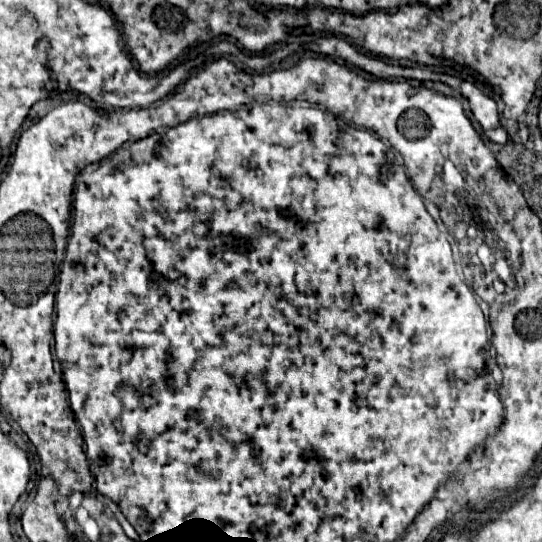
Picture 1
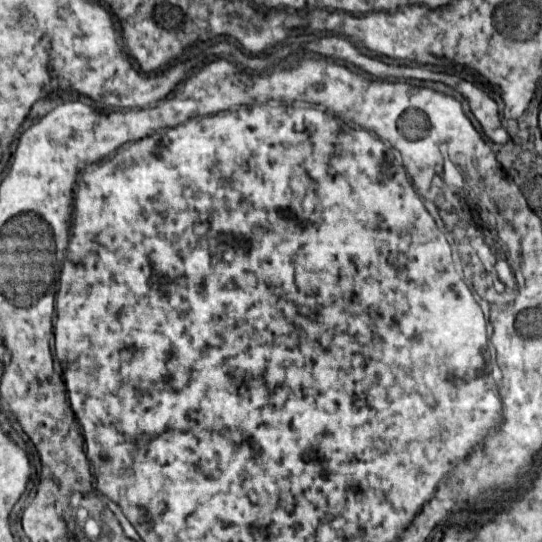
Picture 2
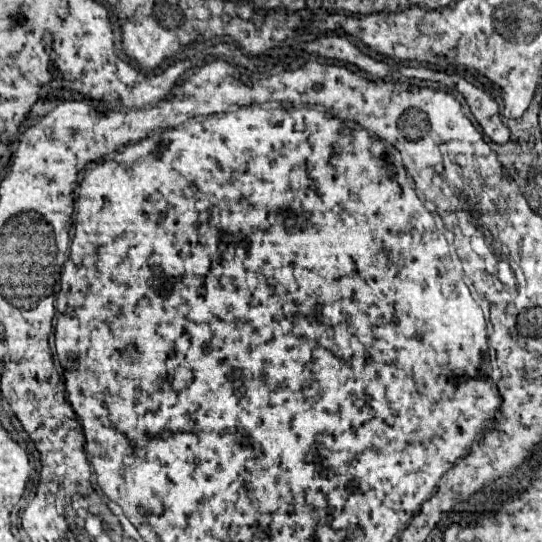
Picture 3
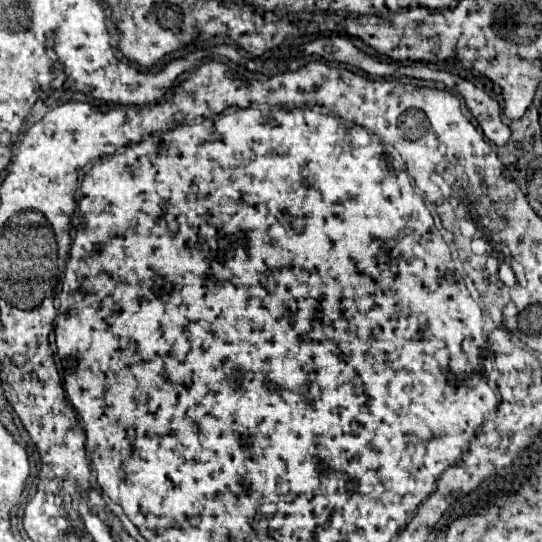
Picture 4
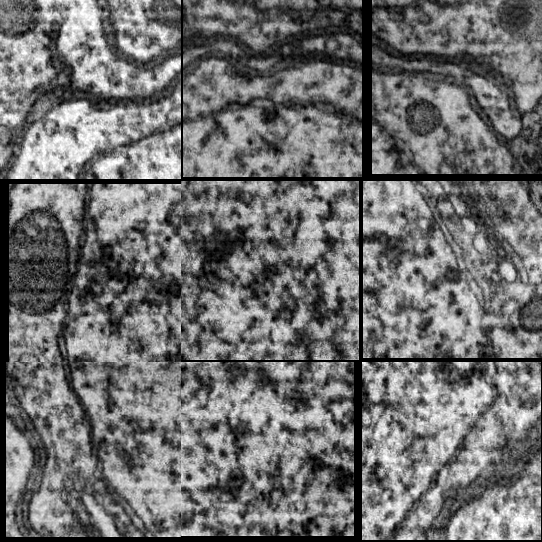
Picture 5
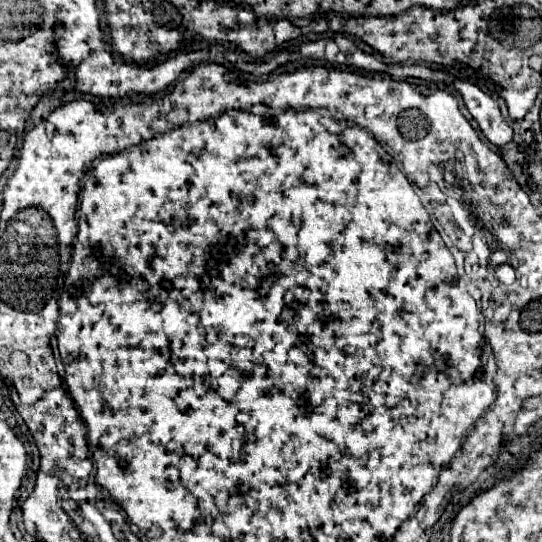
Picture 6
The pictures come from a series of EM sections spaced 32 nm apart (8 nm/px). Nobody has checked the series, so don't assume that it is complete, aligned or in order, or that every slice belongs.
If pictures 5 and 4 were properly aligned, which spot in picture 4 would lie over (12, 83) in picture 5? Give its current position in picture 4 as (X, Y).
(12, 85)

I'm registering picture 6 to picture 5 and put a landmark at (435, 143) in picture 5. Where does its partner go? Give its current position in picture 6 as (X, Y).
(425, 150)

